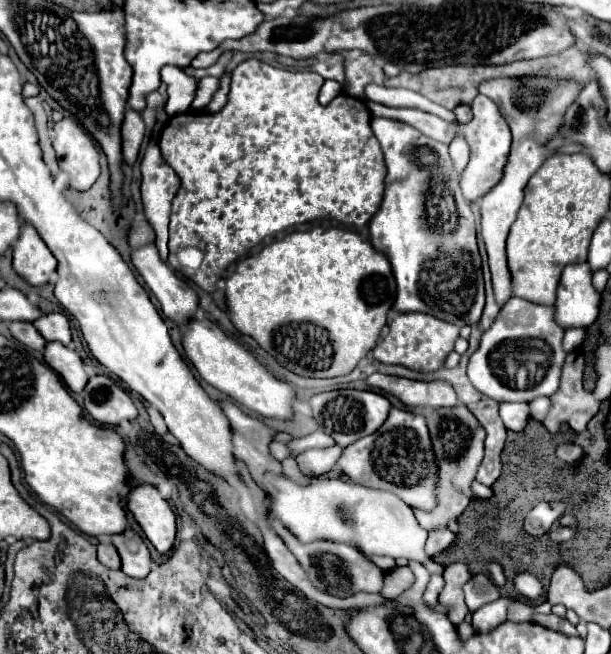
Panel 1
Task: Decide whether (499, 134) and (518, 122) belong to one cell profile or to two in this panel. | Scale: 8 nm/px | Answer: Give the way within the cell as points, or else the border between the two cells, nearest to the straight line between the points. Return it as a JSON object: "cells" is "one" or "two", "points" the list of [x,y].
{"cells":"two","points":[[479,202],[501,179],[512,144],[512,134],[509,125],[499,112],[497,105],[490,98],[480,93]]}

